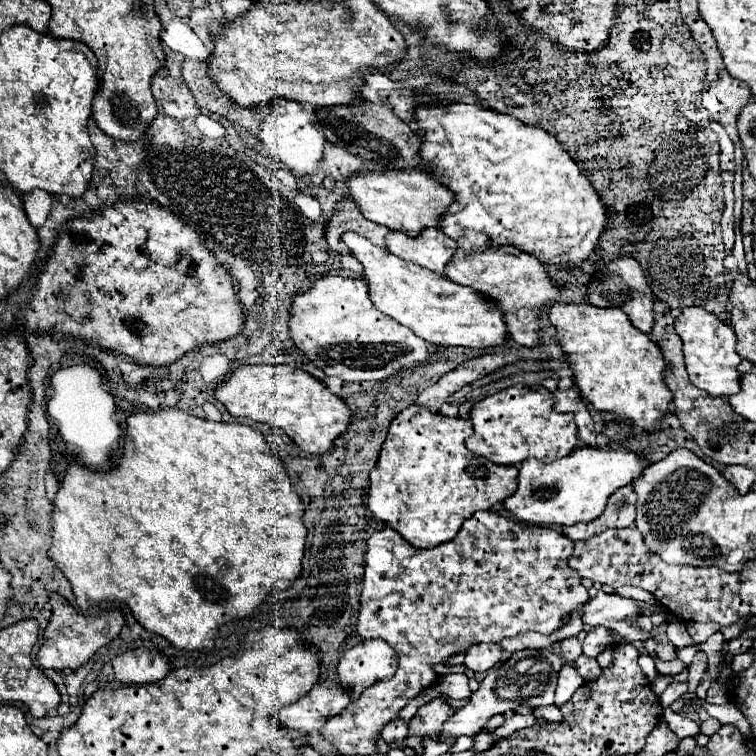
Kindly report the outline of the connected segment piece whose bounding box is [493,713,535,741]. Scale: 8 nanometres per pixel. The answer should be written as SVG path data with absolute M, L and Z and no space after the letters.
M513 715L509 717L501 727L497 727L493 731L493 741L499 741L503 737L509 737L511 733L519 731L519 729L525 729L525 727L533 727L535 725L535 717L533 715Z

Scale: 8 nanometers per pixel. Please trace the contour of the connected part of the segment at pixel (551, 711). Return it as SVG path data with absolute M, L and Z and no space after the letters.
M555 705L535 709L535 717L545 717L547 721L553 721L553 723L557 723L557 721L561 721L561 719L563 719L563 715L561 715L559 707L555 707Z

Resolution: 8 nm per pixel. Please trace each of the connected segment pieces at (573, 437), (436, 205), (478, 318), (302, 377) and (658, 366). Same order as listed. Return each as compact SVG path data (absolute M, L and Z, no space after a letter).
M513 385L485 397L471 409L475 433L465 441L471 453L477 453L497 465L517 465L535 457L541 463L553 463L569 455L577 445L577 425L573 413L557 413L555 397L543 385Z
M419 169L353 175L349 179L349 193L369 221L385 225L393 231L401 231L409 237L417 237L427 227L439 229L443 215L455 201L455 195L445 185Z
M345 233L343 241L353 257L365 267L365 279L375 309L405 325L417 337L439 347L471 349L501 345L509 337L503 311L475 289L453 283L441 275L431 275L431 271L423 271L423 267L415 267L413 263L391 255L387 249L373 245L357 233Z
M243 365L237 367L227 381L217 385L215 399L221 401L233 417L249 417L283 429L293 443L305 453L325 453L333 439L349 427L351 411L343 399L333 395L321 381L303 369L289 365Z
M559 303L551 307L549 321L557 329L557 339L563 345L563 351L569 355L573 377L581 391L581 397L585 397L597 411L611 411L617 415L625 415L637 427L653 433L661 425L673 401L673 393L665 383L665 359L657 343L653 343L645 333L635 329L629 317L619 309L601 309L587 303L585 305Z

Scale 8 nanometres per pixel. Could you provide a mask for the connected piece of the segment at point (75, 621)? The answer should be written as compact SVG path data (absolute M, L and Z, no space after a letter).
M51 593L49 603L53 607L53 615L49 619L49 625L47 625L45 633L43 633L45 643L41 645L41 649L37 653L37 661L39 661L39 665L43 669L55 669L55 671L71 669L71 671L77 671L101 647L109 645L113 641L113 637L119 635L119 631L121 631L121 627L125 623L123 615L119 611L107 611L107 615L101 615L101 617L83 617L59 593Z

